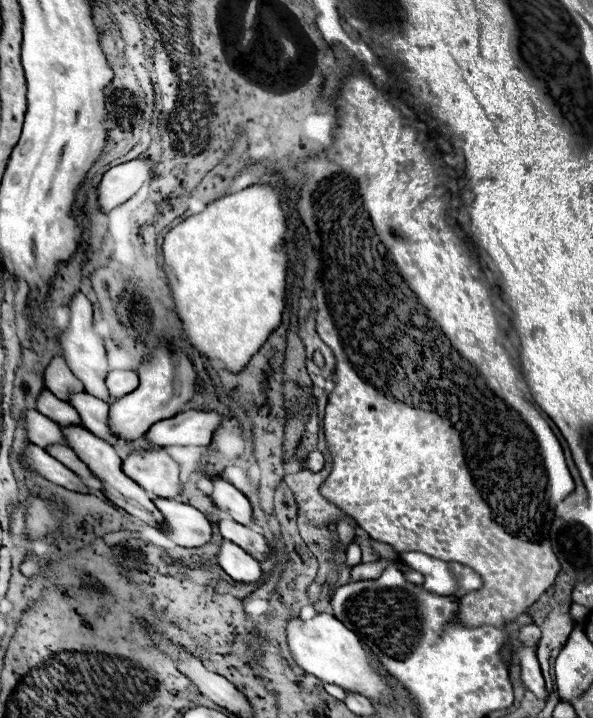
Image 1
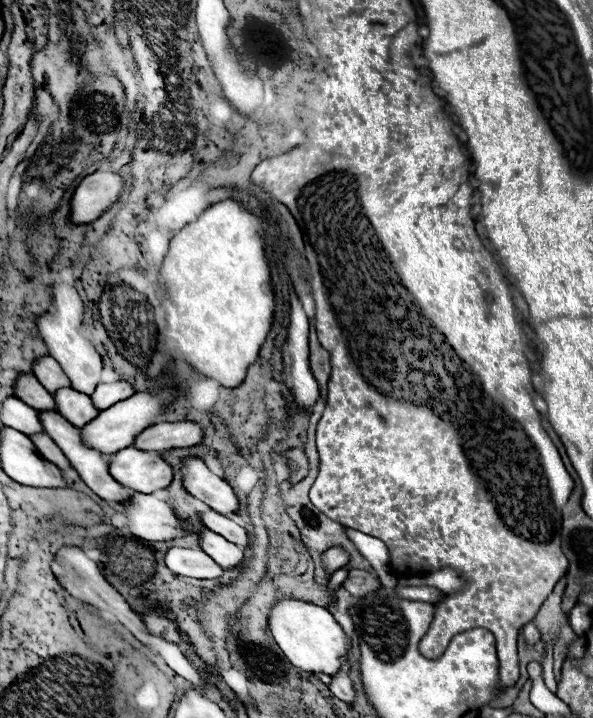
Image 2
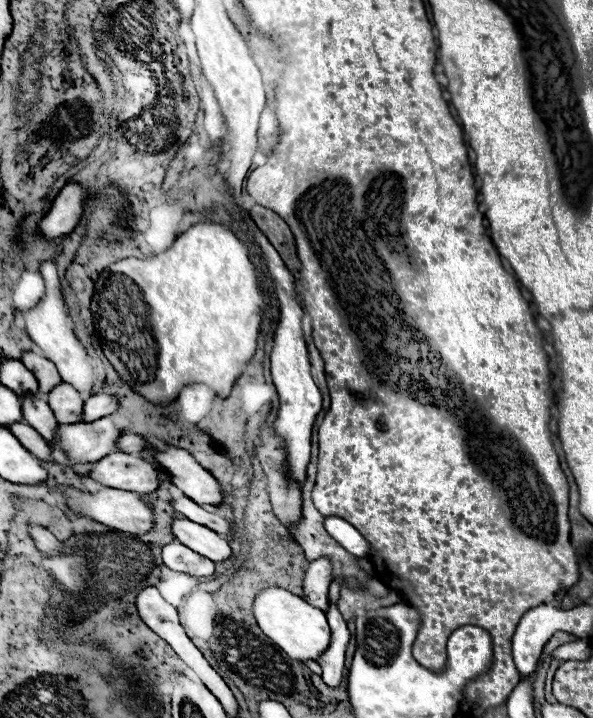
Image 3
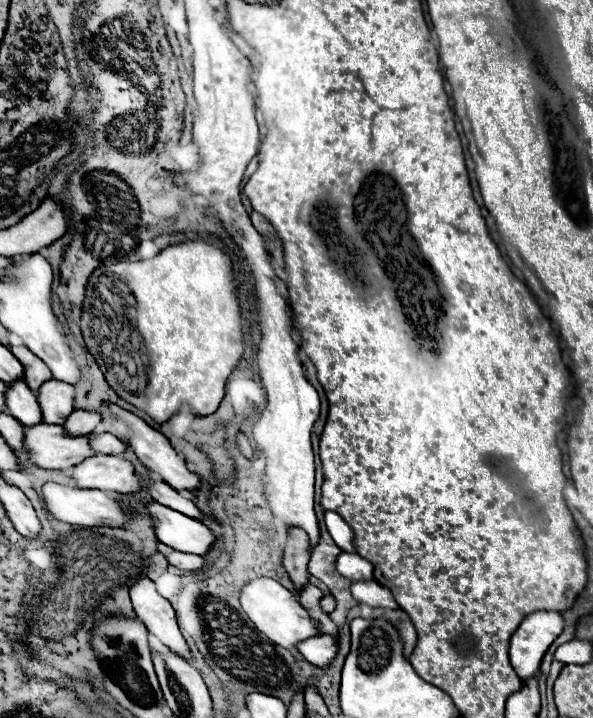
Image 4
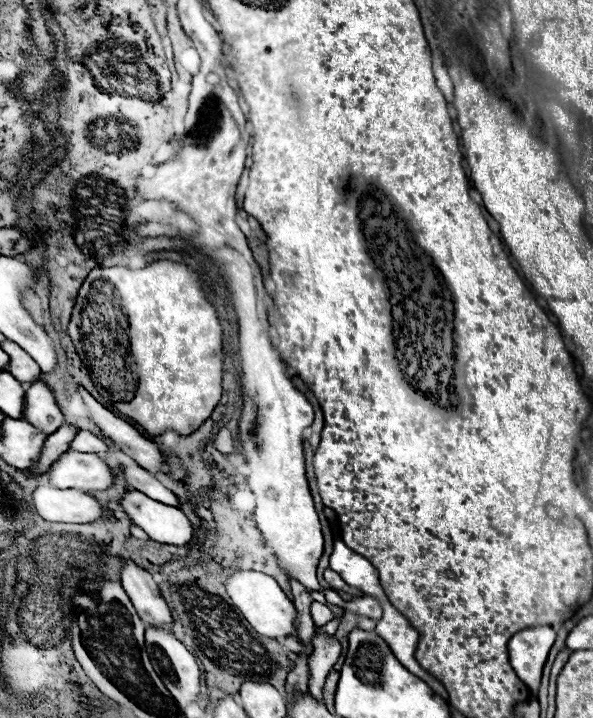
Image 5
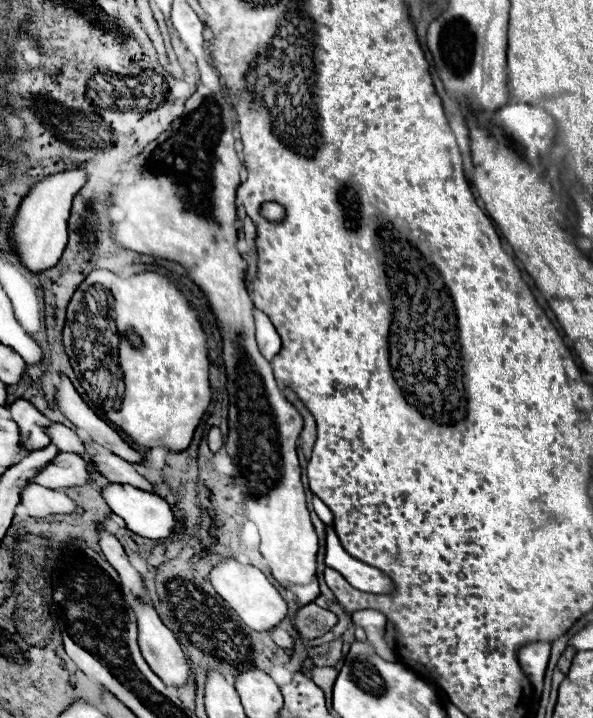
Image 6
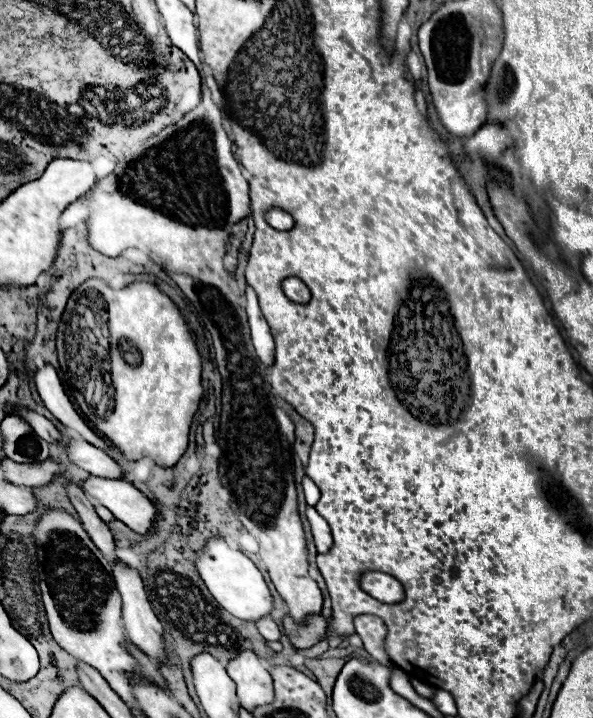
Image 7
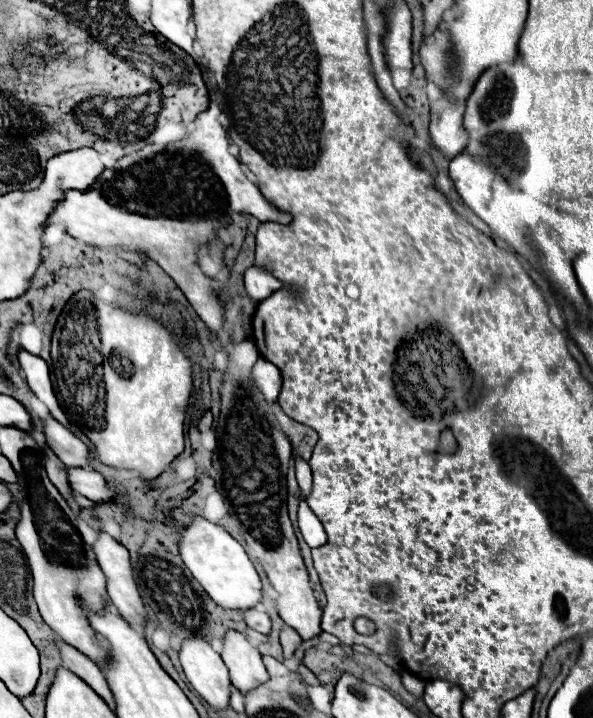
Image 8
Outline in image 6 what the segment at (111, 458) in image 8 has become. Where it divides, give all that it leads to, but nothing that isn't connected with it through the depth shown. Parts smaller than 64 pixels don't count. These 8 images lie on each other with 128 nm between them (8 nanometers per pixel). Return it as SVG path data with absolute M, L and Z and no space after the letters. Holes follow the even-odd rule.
M106 270L106 284L110 284L110 292L114 292L114 312L118 312L116 326L122 336L120 366L126 372L126 400L122 402L122 408L118 412L110 412L106 420L122 428L140 448L166 446L176 452L188 448L194 430L212 400L212 388L208 378L208 338L198 318L198 312L192 308L182 290L178 290L176 282L158 272L144 272L130 278L122 278Z

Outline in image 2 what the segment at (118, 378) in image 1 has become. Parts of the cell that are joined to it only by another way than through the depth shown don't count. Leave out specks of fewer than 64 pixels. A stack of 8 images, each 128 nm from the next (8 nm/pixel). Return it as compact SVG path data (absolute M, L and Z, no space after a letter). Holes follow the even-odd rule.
M116 380L110 384L98 384L96 392L92 394L92 400L102 410L102 408L110 408L110 404L116 404L120 400L130 398L132 394L134 394L134 388L130 382Z

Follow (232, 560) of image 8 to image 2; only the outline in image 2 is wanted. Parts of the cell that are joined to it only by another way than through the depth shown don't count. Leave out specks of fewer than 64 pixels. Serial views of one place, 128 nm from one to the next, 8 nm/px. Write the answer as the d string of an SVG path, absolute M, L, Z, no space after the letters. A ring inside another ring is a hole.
M284 600L274 604L270 612L270 630L286 658L300 670L312 674L334 676L340 670L340 658L348 656L348 638L342 626L334 620L332 612L300 600Z

